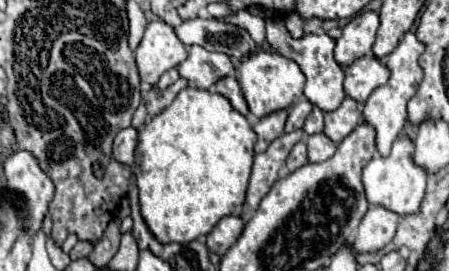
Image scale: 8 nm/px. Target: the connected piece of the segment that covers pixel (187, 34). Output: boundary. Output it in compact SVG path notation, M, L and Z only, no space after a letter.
M192 18L176 26L174 32L186 46L198 44L212 52L224 52L234 60L242 60L256 50L256 42L250 38L246 30L216 18Z

